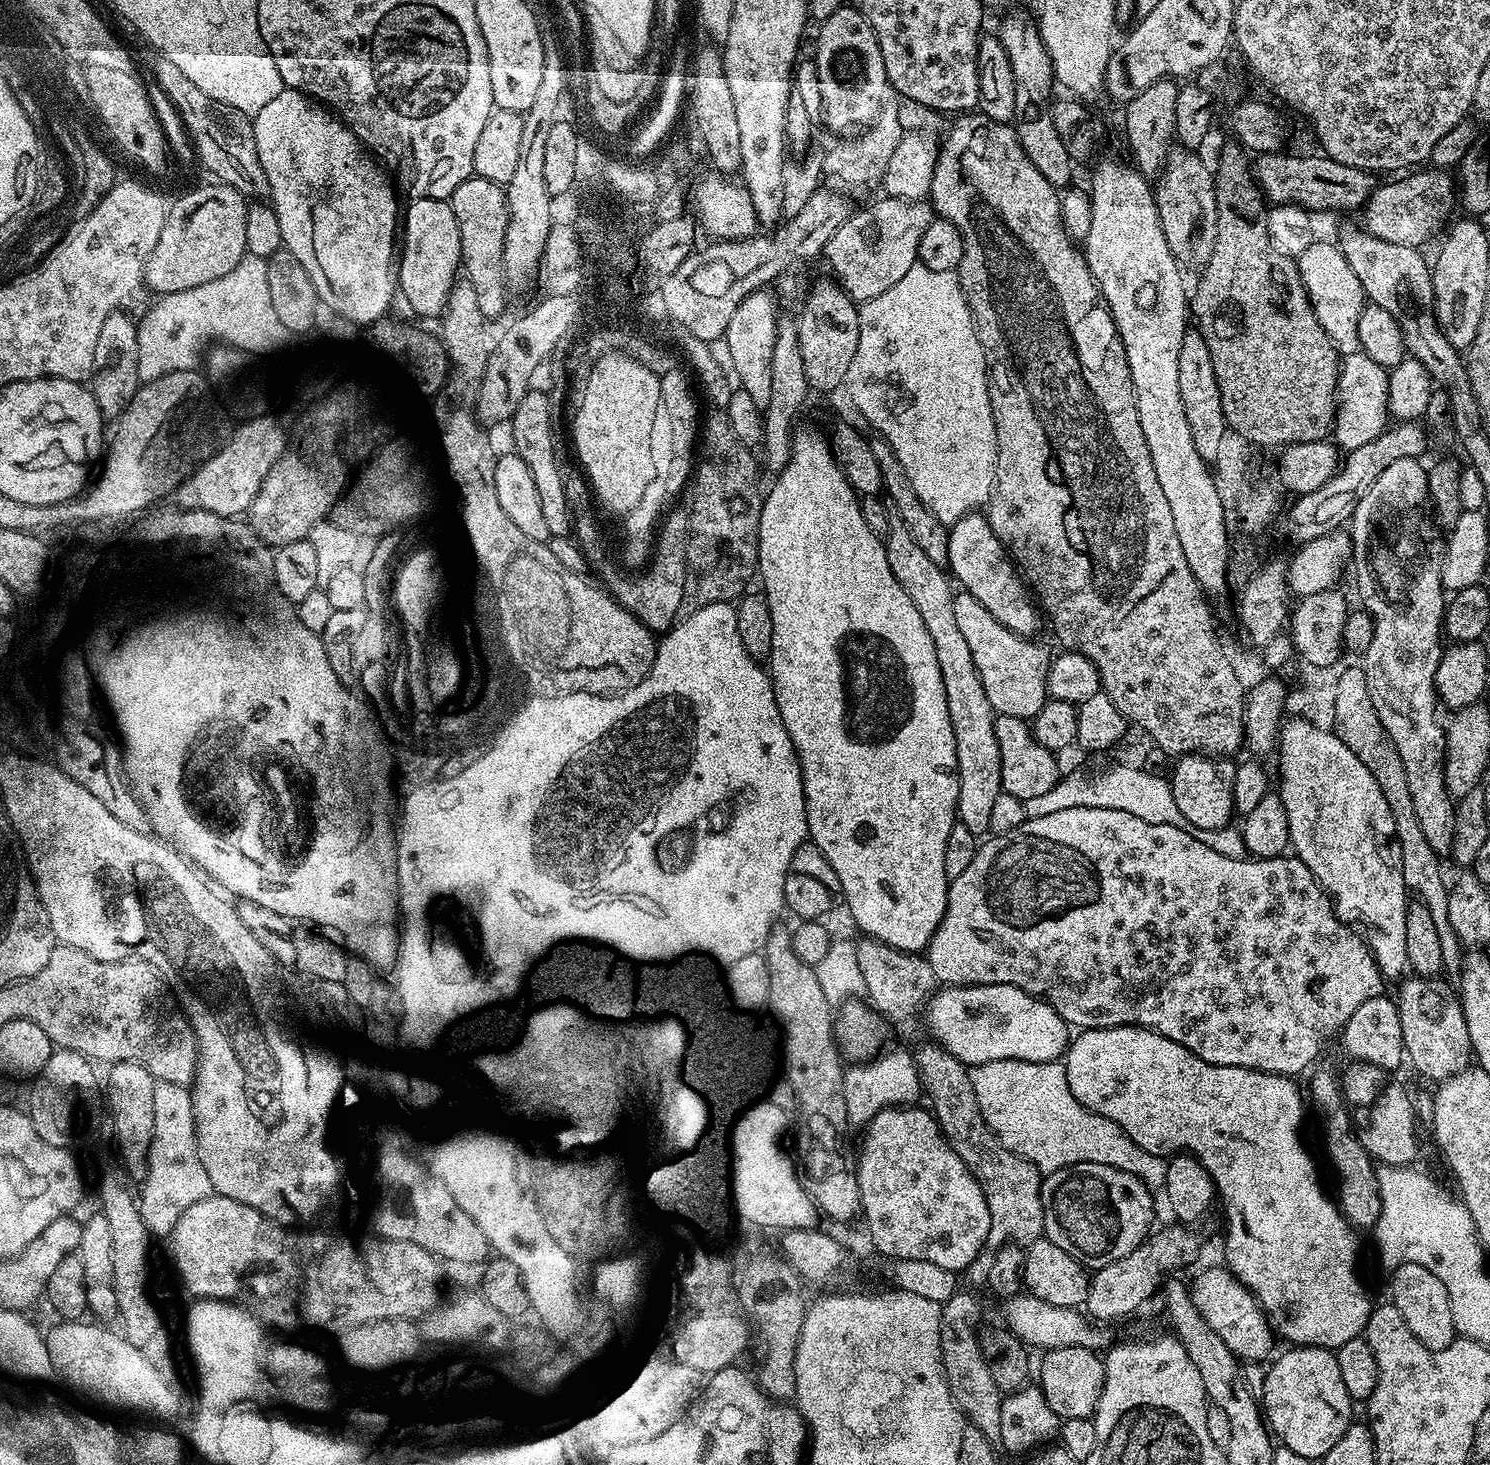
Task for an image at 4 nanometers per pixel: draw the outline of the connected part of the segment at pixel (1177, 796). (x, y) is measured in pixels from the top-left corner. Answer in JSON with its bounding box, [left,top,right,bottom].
[1170,754,1236,830]

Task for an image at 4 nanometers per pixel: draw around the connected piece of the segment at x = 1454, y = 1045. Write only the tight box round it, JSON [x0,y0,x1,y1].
[1398,974,1474,1082]

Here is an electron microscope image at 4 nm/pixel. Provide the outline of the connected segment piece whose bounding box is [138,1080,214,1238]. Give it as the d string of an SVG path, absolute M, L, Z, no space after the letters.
M157 1080L154 1086L154 1142L150 1142L150 1154L148 1155L148 1174L142 1181L144 1196L139 1197L140 1213L142 1220L146 1222L148 1231L153 1237L171 1237L172 1230L178 1218L194 1202L200 1202L202 1198L213 1195L214 1189L210 1180L210 1174L206 1174L206 1166L202 1166L202 1158L198 1158L198 1142L196 1141L196 1118L192 1105L191 1091L185 1085L178 1082Z

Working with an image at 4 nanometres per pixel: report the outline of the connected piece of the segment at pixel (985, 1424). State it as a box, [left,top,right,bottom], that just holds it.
[940,1290,1002,1445]

